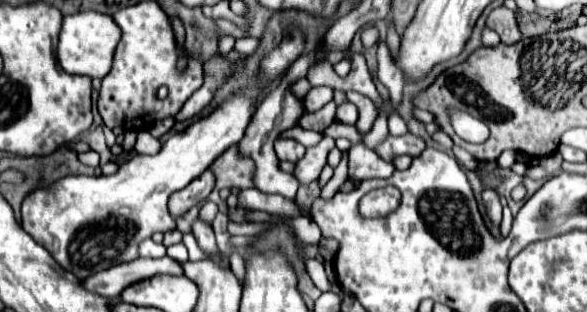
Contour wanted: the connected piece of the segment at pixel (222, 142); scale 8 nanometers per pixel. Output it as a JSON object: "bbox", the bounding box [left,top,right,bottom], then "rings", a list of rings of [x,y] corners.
{"bbox":[21,86,259,278],"rings":[[[259,86],[237,92],[231,100],[227,100],[219,110],[211,116],[193,122],[185,132],[173,134],[155,156],[135,156],[129,162],[121,164],[117,174],[111,176],[65,176],[57,180],[49,190],[31,192],[21,206],[21,228],[35,238],[49,254],[53,254],[55,262],[63,268],[73,272],[77,278],[87,278],[89,274],[97,274],[109,266],[131,262],[139,256],[139,244],[151,238],[155,232],[169,232],[175,230],[175,220],[167,212],[167,198],[185,188],[191,180],[203,174],[211,162],[223,154],[229,146],[239,144],[245,134],[245,128],[253,116],[253,102],[259,94]]]}

